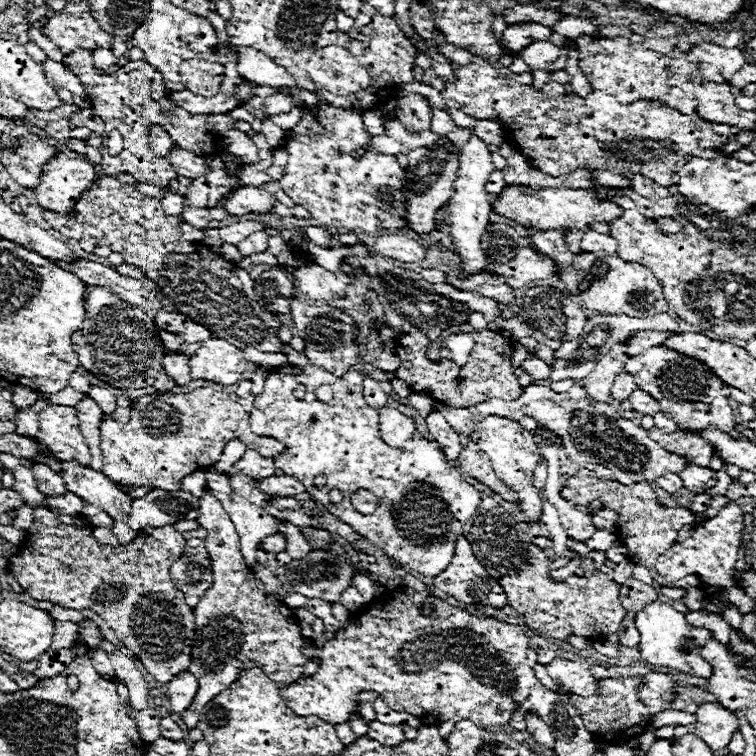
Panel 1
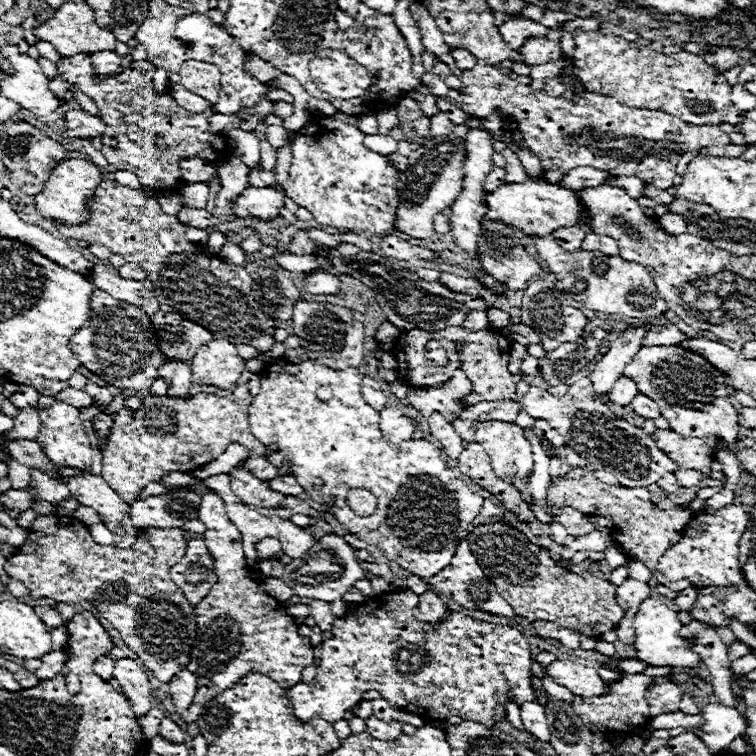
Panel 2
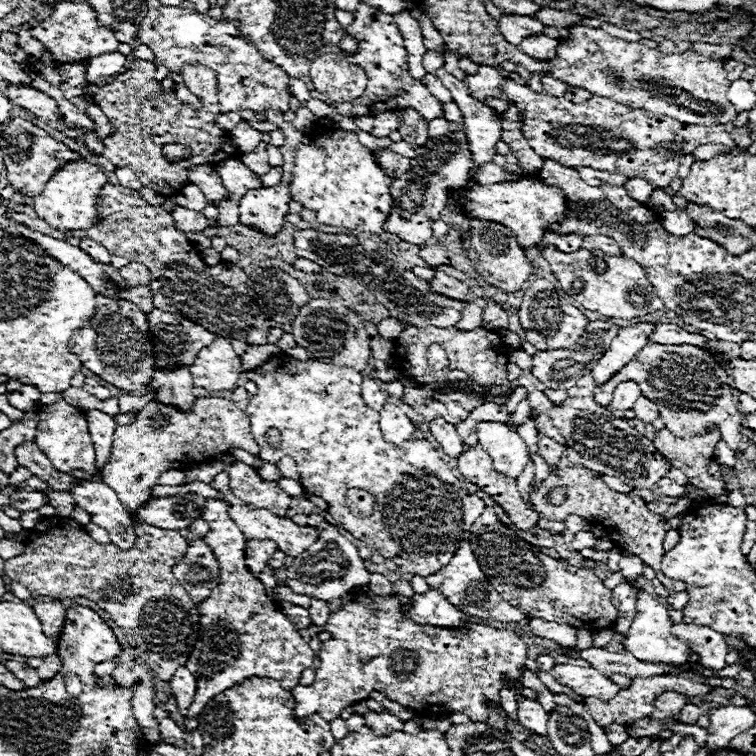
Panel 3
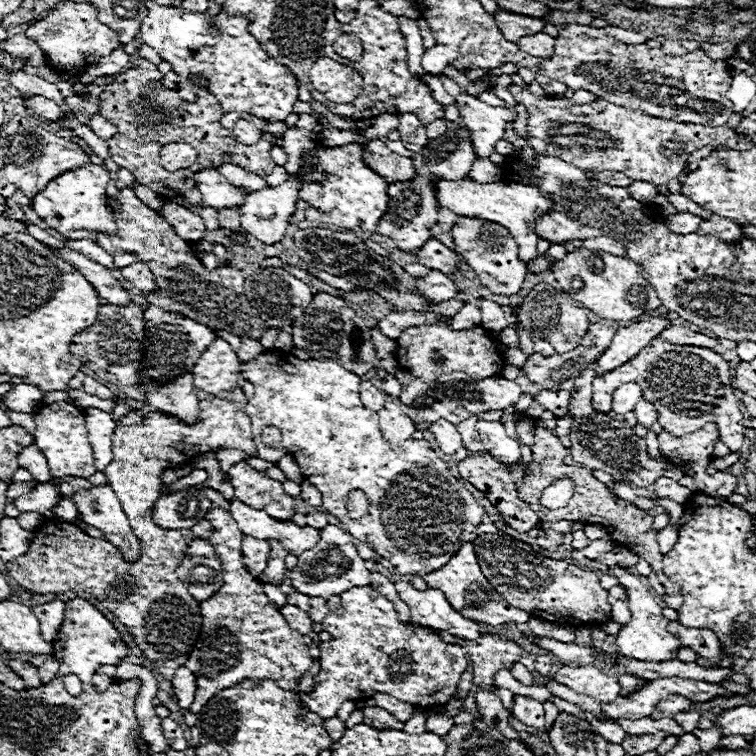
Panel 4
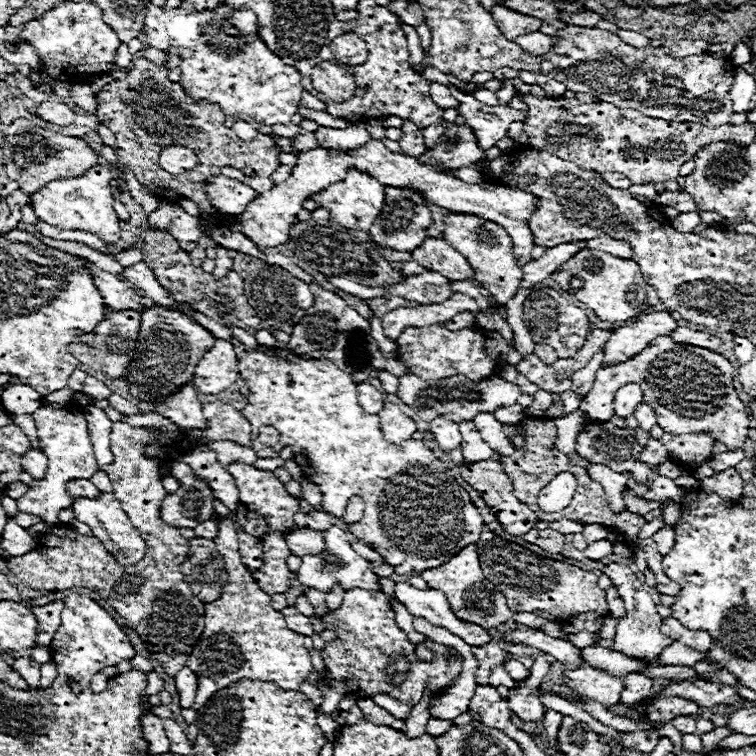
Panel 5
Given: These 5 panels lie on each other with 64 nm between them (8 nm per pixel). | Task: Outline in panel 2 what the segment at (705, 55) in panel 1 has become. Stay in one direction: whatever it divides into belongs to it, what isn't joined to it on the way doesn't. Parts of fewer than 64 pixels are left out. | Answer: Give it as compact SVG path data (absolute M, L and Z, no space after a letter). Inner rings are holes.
M716 48L712 54L706 54L704 58L706 58L708 64L716 66L716 70L722 72L722 74L724 74L728 68L740 64L740 56L736 54L734 48Z

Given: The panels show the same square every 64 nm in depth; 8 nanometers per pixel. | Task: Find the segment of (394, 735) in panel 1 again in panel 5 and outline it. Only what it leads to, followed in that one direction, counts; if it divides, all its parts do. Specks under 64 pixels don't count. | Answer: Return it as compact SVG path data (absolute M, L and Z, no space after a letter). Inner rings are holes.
M360 698L358 700L358 706L360 706L360 710L364 712L364 720L368 720L368 722L372 722L372 724L388 724L390 728L400 728L400 732L404 730L404 720L400 720L400 718L396 718L396 716L392 716L388 710L384 710L384 708L380 708L380 706L376 706L370 698Z

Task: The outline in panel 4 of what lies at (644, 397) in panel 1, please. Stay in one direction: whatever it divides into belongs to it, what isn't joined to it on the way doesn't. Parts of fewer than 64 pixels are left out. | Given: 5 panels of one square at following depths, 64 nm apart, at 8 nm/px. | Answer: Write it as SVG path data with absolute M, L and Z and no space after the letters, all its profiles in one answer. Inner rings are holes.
M644 398L638 400L634 412L636 412L638 422L640 422L644 428L650 428L650 426L658 420L658 412L656 412L656 408L654 408L650 402L646 402Z

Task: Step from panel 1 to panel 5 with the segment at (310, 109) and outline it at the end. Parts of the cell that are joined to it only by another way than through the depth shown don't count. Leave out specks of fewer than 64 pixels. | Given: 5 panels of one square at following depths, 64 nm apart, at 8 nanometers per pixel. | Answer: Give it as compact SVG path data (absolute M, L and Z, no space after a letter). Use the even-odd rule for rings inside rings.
M350 170L346 180L342 180L340 184L332 184L330 188L326 188L324 192L318 192L314 196L314 202L318 202L322 208L330 210L330 218L334 222L338 222L344 228L350 230L368 230L372 226L372 222L378 218L382 206L384 206L384 186L374 180L372 176L358 172L358 170Z

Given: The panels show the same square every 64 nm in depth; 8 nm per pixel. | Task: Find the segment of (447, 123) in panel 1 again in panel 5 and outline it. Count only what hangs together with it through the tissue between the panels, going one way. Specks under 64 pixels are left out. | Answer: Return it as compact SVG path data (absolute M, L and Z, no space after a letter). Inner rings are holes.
M432 124L428 128L424 128L424 142L428 144L428 148L434 148L440 142L440 136L444 136L444 126L442 124Z

